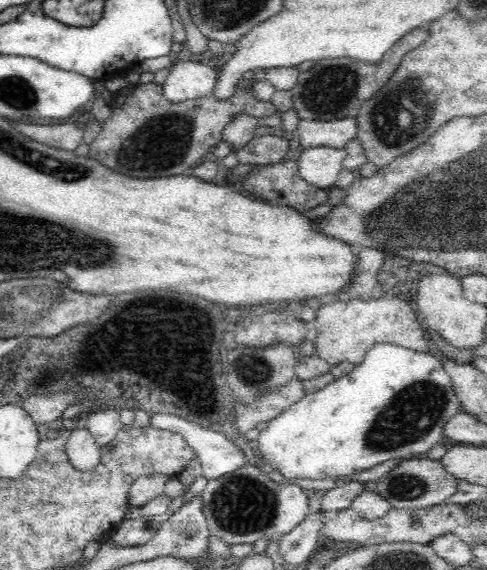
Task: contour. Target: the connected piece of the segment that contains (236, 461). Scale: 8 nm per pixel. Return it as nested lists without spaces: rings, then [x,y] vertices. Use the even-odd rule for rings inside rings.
[[[151,413],[149,417],[148,426],[155,427],[156,429],[163,429],[166,431],[173,431],[184,436],[186,443],[190,445],[194,452],[196,452],[197,458],[201,463],[202,475],[208,479],[218,479],[222,475],[229,474],[231,471],[238,469],[246,464],[246,459],[241,450],[238,450],[230,440],[220,433],[214,433],[212,429],[204,429],[201,425],[196,425],[188,421],[178,414],[172,413]]]

